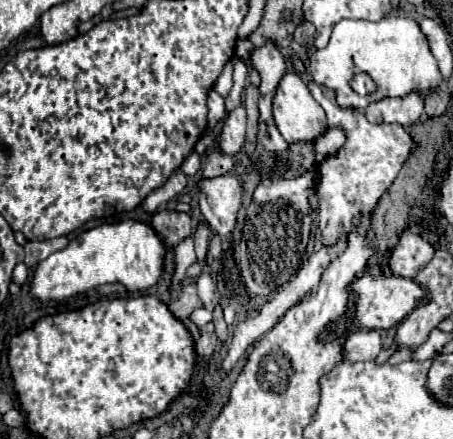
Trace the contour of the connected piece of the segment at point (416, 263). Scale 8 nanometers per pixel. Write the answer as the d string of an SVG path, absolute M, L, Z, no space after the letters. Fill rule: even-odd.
M405 231L395 245L395 251L389 261L389 269L395 275L413 279L415 273L433 257L433 247L423 241L419 235Z

